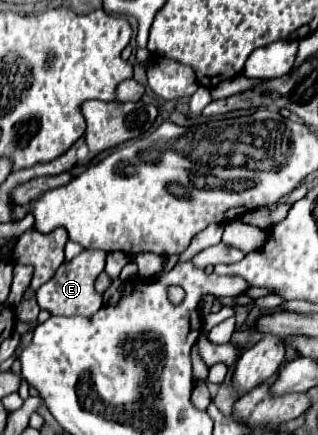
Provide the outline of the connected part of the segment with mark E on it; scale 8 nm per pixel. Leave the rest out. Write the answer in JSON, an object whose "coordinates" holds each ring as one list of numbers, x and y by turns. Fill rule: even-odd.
{"coordinates":[[86,249,86,253,74,257,72,261,66,261,58,273,38,289,36,299,42,309,48,309,52,315,80,315,80,317,92,317,103,306,102,294,98,293,94,287,94,279,104,271,106,265,106,253,102,251,92,251]]}

